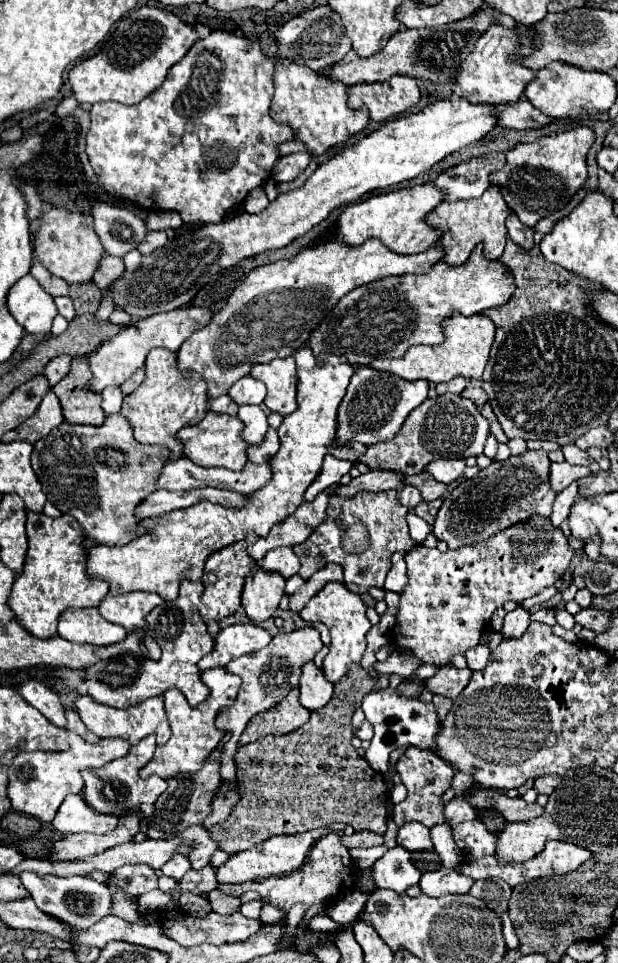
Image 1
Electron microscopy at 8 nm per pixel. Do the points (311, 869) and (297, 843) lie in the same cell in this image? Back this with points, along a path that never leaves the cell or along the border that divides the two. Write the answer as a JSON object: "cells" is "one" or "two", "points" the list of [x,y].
{"cells":"two","points":[[228,883],[244,883],[271,878],[272,876],[284,876],[284,874],[290,874],[290,872],[298,870],[306,861],[310,850],[323,833]]}

